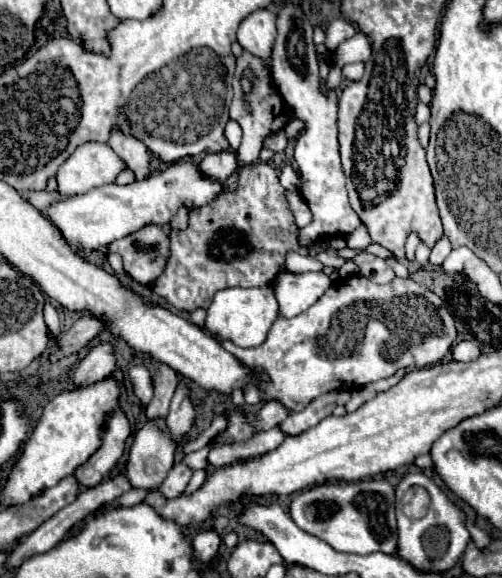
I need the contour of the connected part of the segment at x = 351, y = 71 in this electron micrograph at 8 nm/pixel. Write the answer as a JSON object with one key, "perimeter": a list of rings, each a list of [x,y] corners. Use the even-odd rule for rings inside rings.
{"perimeter":[[[357,62],[357,64],[345,64],[341,70],[343,70],[343,76],[345,76],[347,80],[359,80],[359,78],[363,76],[365,66],[363,66],[361,62]]]}

